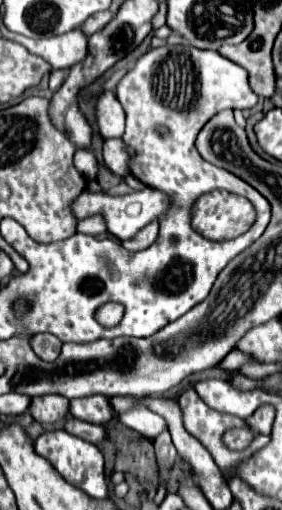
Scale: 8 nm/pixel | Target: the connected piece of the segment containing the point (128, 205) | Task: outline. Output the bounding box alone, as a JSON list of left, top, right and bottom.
[72,188,168,240]

